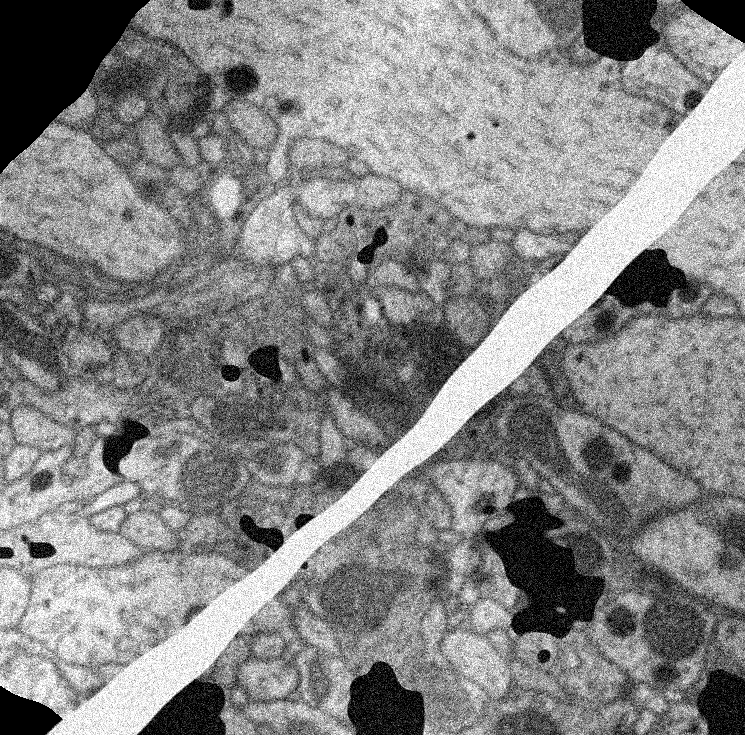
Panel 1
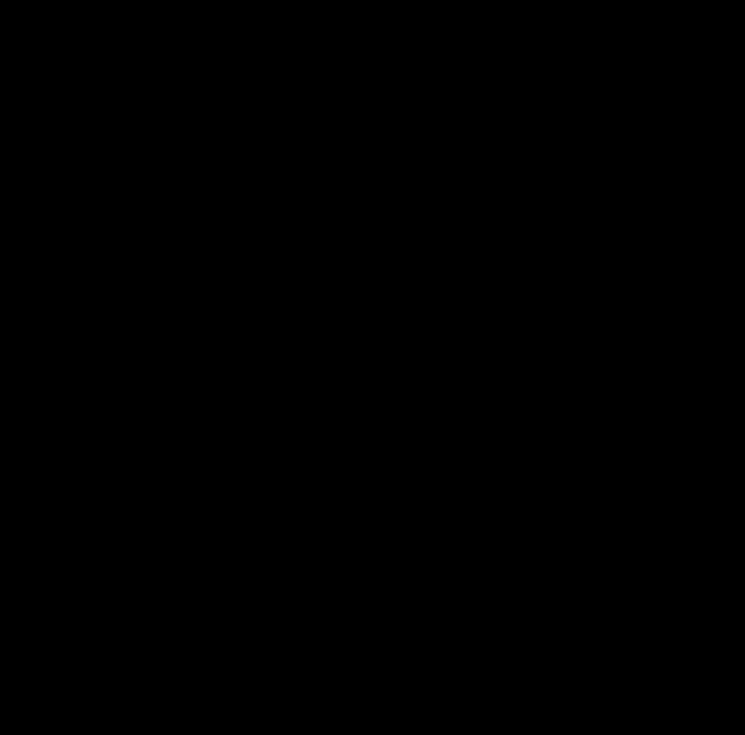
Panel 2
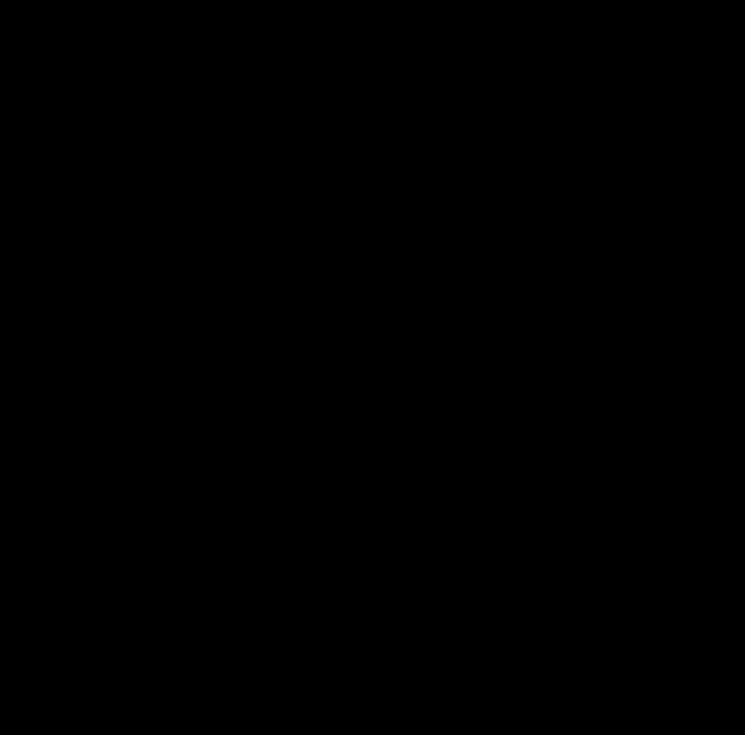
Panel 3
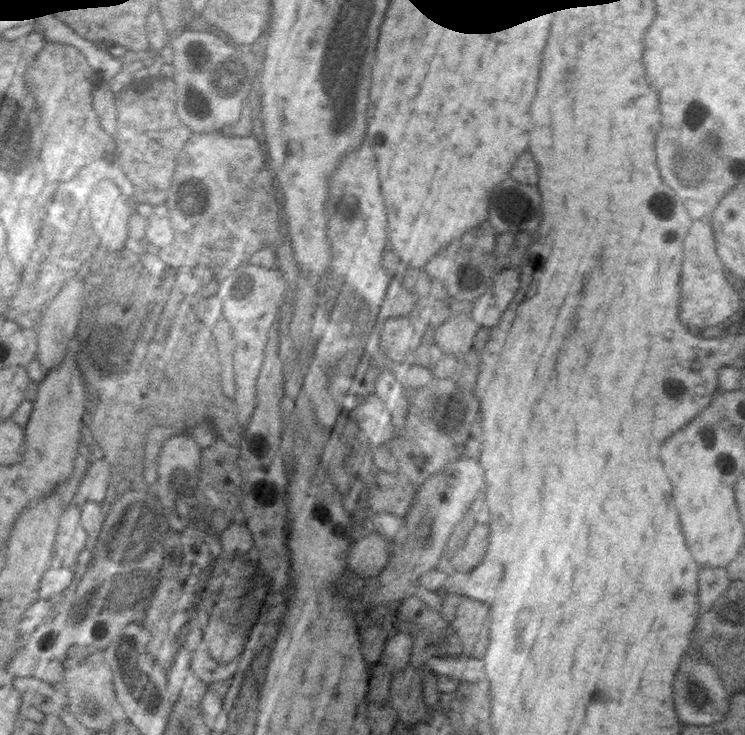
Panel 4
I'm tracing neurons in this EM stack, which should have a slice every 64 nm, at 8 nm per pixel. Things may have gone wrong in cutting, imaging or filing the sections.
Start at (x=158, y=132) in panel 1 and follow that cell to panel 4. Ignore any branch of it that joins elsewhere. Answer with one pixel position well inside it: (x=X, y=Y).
(x=405, y=693)

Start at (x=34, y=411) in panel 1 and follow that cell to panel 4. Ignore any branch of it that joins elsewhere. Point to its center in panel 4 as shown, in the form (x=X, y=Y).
(x=89, y=685)

